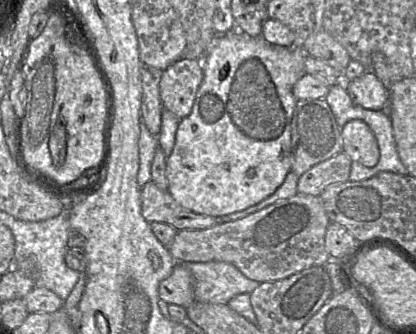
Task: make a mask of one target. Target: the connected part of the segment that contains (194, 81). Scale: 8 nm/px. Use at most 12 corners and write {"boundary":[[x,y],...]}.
{"boundary":[[180,58],[159,75],[163,108],[191,113],[203,64]]}

